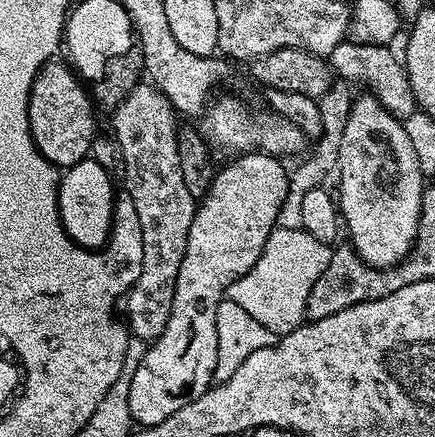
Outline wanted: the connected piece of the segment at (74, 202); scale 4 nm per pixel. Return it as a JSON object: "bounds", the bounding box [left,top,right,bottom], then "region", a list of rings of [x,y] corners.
{"bounds":[57,159,116,249],"region":[[[92,159],[80,160],[63,171],[57,206],[60,222],[73,243],[84,249],[101,249],[111,233],[116,188],[113,188],[105,168]]]}

